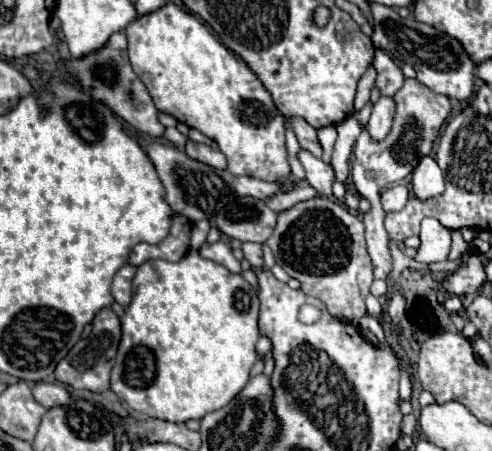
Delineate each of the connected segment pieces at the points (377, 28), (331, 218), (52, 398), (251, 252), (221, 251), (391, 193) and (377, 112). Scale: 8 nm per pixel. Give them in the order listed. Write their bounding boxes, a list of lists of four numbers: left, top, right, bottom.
[[370,4,474,100],[266,198,372,320],[32,382,70,410],[242,242,262,270],[200,240,242,274],[382,186,408,212],[368,98,394,142]]

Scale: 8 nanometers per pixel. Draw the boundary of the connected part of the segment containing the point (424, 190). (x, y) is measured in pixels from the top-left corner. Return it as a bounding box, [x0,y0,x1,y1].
[412,156,444,200]

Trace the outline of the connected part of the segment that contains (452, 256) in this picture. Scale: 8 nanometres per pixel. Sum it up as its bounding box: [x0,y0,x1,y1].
[448,230,470,260]

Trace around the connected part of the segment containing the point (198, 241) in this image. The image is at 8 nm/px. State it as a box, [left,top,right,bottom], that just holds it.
[190,222,208,250]

